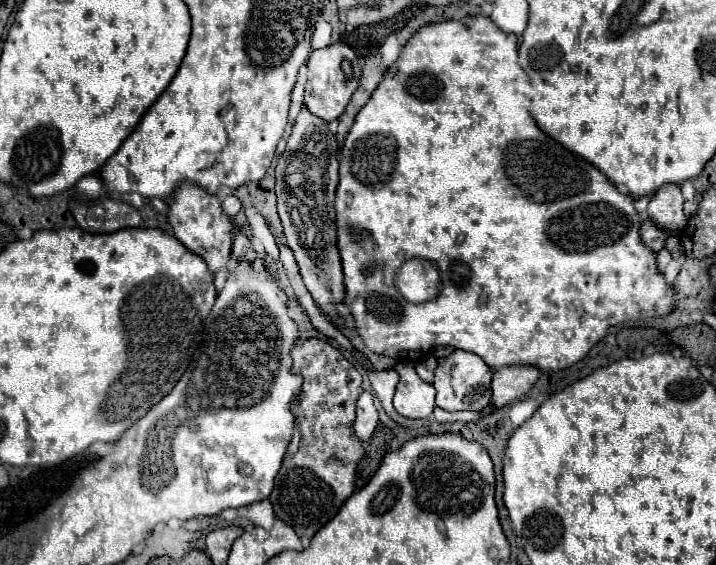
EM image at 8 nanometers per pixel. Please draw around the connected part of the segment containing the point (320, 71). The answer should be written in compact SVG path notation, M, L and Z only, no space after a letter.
M331 43L323 49L311 51L307 69L309 69L309 73L307 73L305 85L304 104L309 107L309 111L313 115L317 115L325 121L337 119L345 111L345 105L349 103L355 89L359 87L361 65L359 65L359 57L357 57L355 49L349 47L347 43Z

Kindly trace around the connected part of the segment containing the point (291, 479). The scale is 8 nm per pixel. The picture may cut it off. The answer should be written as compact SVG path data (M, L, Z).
M327 339L299 341L291 349L291 359L291 371L303 377L301 393L291 403L295 427L301 431L301 445L297 453L283 459L269 499L275 515L289 523L299 537L313 537L355 491L357 465L365 455L361 439L353 433L355 403L363 393L363 377Z

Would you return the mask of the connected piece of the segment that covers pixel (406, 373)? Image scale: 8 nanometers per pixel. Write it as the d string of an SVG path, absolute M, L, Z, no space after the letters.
M397 363L399 383L393 397L393 407L407 419L425 419L435 407L435 389L431 383L419 379L411 363Z

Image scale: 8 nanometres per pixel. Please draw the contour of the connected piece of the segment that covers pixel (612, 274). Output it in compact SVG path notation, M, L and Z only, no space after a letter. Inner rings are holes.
M473 17L473 19L461 19L461 21L443 21L443 23L431 23L431 25L425 25L421 27L409 41L407 45L403 47L399 59L393 63L393 67L389 67L385 79L379 83L379 87L373 91L371 99L367 101L367 105L357 113L355 117L355 123L353 127L349 129L349 135L345 137L345 143L339 151L339 185L337 185L337 193L335 193L335 213L337 213L337 247L339 247L339 253L341 253L341 265L343 265L343 283L345 283L345 299L343 303L349 303L351 305L351 315L357 323L357 333L361 335L361 339L365 341L365 345L373 351L373 353L379 353L379 355L387 355L387 357L393 357L393 359L401 359L401 357L407 357L407 359L417 359L417 357L423 357L425 353L429 353L433 347L439 347L439 345L451 345L455 349L463 349L463 351L471 351L475 355L479 355L491 369L499 369L503 365L513 365L513 363L525 363L525 365L537 365L543 373L553 373L553 371L559 371L559 369L565 369L565 367L571 367L573 363L581 361L589 351L591 347L601 341L607 333L607 329L611 325L619 325L627 319L647 319L647 317L661 317L661 315L667 315L673 307L675 307L675 293L671 289L671 285L665 283L663 275L657 271L655 267L655 253L651 249L647 249L641 239L639 239L639 217L637 217L637 211L633 207L633 197L629 195L623 195L619 193L607 179L603 173L599 173L593 165L589 165L585 159L581 161L581 157L573 155L571 151L563 149L557 141L553 141L553 147L551 147L551 141L549 137L537 129L533 117L529 115L529 97L525 93L525 89L529 87L529 81L527 81L527 75L523 73L523 69L519 67L517 63L517 37L511 35L511 33L503 33L499 27L495 27L495 23L489 19L489 17ZM411 257L425 257L425 259L433 259L437 265L439 265L439 271L441 271L441 291L439 295L433 299L433 301L427 301L427 303L421 303L421 305L413 305L409 301L405 301L393 279L395 279L395 273L397 269L403 265L405 259L411 259Z

